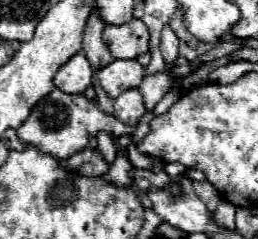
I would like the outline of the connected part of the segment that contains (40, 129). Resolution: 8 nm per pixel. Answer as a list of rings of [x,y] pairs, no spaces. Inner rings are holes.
[[[54,89],[50,95],[40,99],[34,107],[28,119],[18,127],[18,137],[26,145],[34,145],[40,151],[46,151],[58,159],[66,159],[74,155],[76,151],[88,147],[90,137],[94,137],[98,131],[106,131],[110,137],[118,135],[132,135],[136,131],[134,125],[126,125],[118,121],[116,117],[108,117],[100,107],[86,99],[84,95],[70,95],[60,89]]]

